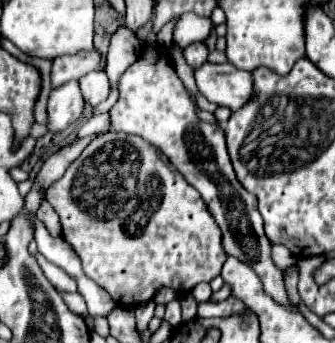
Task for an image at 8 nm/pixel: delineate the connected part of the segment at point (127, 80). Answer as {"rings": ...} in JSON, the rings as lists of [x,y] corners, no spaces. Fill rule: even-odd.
{"rings":[[[162,49],[144,51],[136,63],[132,63],[120,77],[120,99],[110,109],[114,131],[140,135],[156,149],[160,149],[168,161],[184,175],[184,179],[202,195],[208,211],[222,229],[222,245],[226,255],[250,265],[262,279],[264,291],[274,301],[290,303],[284,289],[284,273],[274,265],[268,241],[258,213],[256,197],[248,193],[232,169],[224,131],[218,125],[202,123],[196,117],[196,103],[190,99],[182,81],[178,79],[170,61],[162,55]]]}

